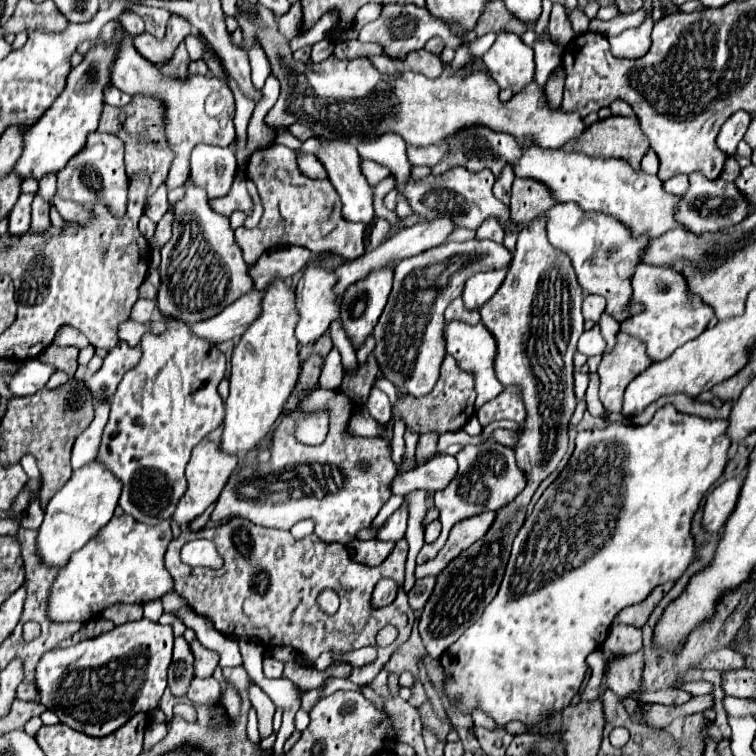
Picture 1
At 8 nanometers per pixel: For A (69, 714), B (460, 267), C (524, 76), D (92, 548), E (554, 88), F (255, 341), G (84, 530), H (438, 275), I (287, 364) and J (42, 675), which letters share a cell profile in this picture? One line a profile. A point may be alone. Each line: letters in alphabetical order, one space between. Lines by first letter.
A J
B H
C
D
E
F I
G

